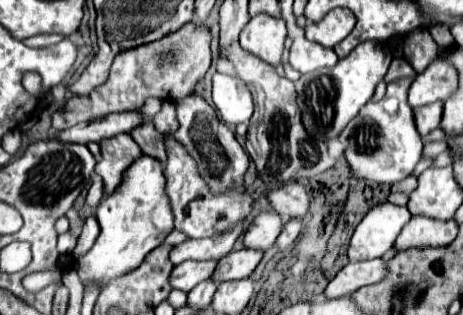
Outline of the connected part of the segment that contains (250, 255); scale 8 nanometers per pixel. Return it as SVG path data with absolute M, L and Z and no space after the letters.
M238 250L238 252L230 252L228 256L220 258L218 262L218 270L214 270L212 278L216 282L224 282L224 280L240 280L240 278L248 278L254 268L258 266L258 262L262 260L264 252L262 250Z

